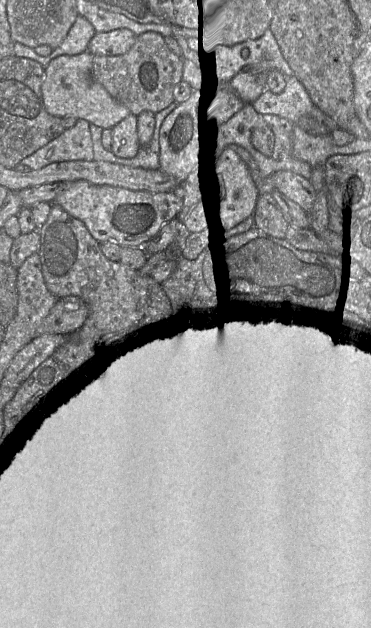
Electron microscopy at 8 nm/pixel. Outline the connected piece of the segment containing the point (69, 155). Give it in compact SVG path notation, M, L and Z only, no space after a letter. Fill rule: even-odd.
M77 119L76 124L24 158L21 163L31 170L39 170L51 163L65 161L94 160L90 123Z

